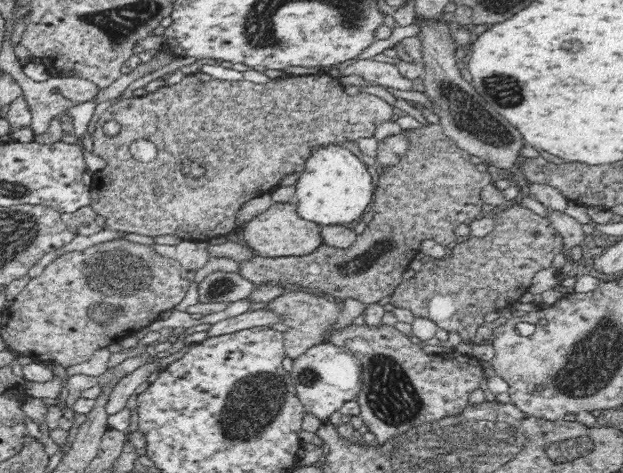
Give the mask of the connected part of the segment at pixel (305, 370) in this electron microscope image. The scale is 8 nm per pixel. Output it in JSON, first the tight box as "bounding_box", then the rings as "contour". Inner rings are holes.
{"bounding_box":[291,341,362,423],"contour":[[[323,341],[305,349],[299,357],[292,360],[291,380],[305,414],[313,414],[321,423],[339,411],[348,401],[356,400],[362,388],[361,360],[349,350]]]}

